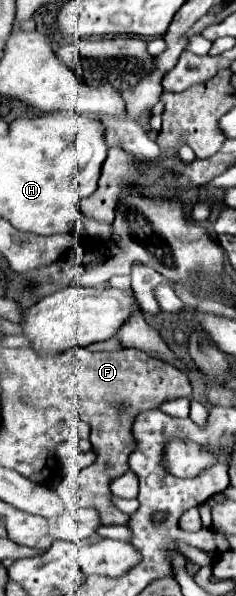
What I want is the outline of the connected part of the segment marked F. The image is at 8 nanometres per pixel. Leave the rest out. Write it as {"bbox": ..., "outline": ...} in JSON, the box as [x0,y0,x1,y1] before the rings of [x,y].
{"bbox":[25,348,191,524],"outline":[[[71,348],[67,352],[59,352],[49,358],[37,358],[35,370],[29,372],[31,378],[25,376],[25,396],[29,402],[39,402],[43,396],[61,396],[69,394],[73,398],[75,408],[79,410],[79,416],[83,422],[91,426],[91,444],[95,446],[97,454],[95,462],[79,476],[87,476],[87,486],[83,486],[85,480],[79,480],[79,504],[77,504],[77,482],[69,492],[65,490],[61,494],[67,508],[75,510],[79,506],[91,506],[101,514],[103,524],[127,524],[129,514],[123,514],[111,500],[111,482],[119,476],[123,476],[129,470],[129,454],[135,450],[135,440],[131,436],[131,424],[135,422],[135,416],[139,412],[159,408],[163,400],[175,398],[175,396],[191,396],[191,384],[187,376],[167,366],[161,360],[149,358],[143,350],[127,348],[121,352],[91,352],[87,348]]]}

